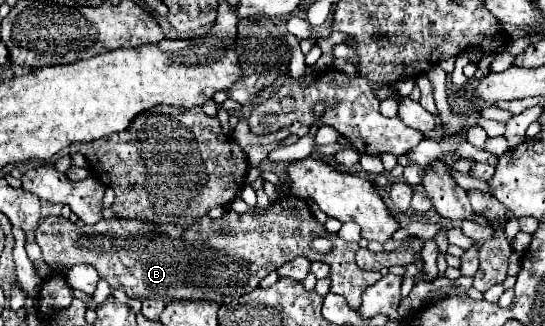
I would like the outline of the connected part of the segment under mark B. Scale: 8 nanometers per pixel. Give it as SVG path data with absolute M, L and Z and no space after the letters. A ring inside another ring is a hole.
M282 196L272 206L268 206L264 214L238 214L232 210L228 210L226 214L228 216L220 220L212 220L210 216L204 216L202 222L198 222L198 226L190 226L190 228L150 226L138 220L118 220L118 218L100 220L92 226L78 228L76 224L72 224L70 220L62 216L48 216L36 228L36 242L42 248L42 258L50 268L56 268L56 266L70 268L74 264L92 264L98 270L100 278L104 278L110 284L110 288L120 288L130 298L162 298L164 302L172 298L176 300L202 300L204 298L204 300L228 304L234 298L258 288L260 280L268 272L290 262L294 256L306 256L310 260L320 260L320 262L330 264L332 266L332 288L330 290L334 294L344 296L352 310L360 310L362 292L382 278L380 272L368 272L368 270L358 268L358 264L354 262L354 252L358 246L342 242L338 236L328 234L324 226L312 216L308 204L304 204L304 200L300 198ZM226 224L230 226L230 230L222 232L220 228ZM320 236L328 238L334 244L328 256L314 256L316 252L312 250L310 242Z

